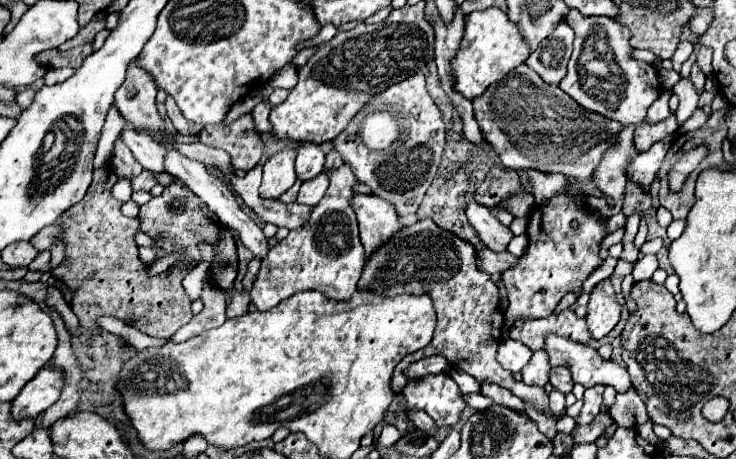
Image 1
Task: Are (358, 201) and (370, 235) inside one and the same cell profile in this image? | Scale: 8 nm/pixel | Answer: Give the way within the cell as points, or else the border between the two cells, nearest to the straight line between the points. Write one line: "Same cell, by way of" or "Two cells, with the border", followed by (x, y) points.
Same cell, by way of (376, 210)

